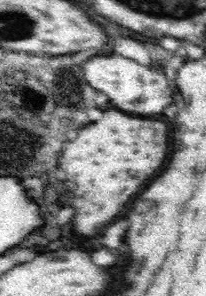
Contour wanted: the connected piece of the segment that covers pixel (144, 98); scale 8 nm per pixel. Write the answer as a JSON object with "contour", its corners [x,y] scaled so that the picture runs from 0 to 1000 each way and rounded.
{"contour":[[[558,176],[534,186],[456,182],[398,216],[408,260],[456,301],[505,307],[573,368],[650,389],[777,389],[835,341],[835,301],[786,236],[786,226],[670,220],[650,199],[612,199]]]}

